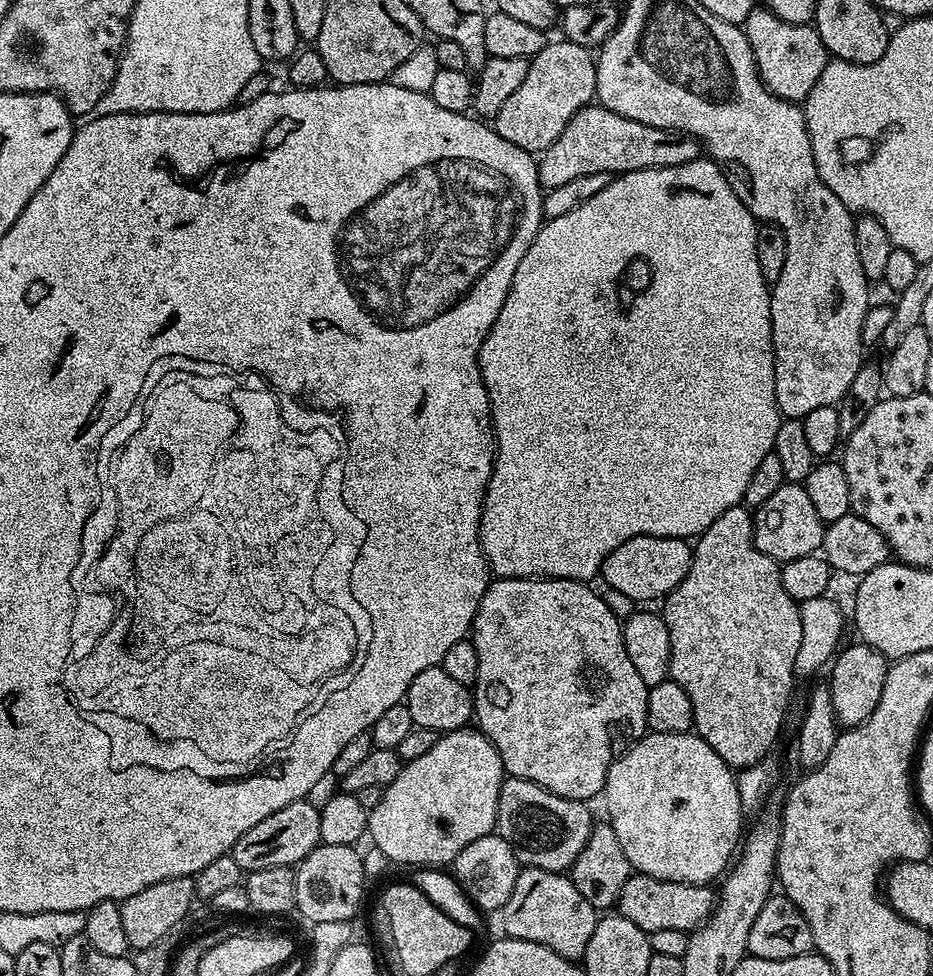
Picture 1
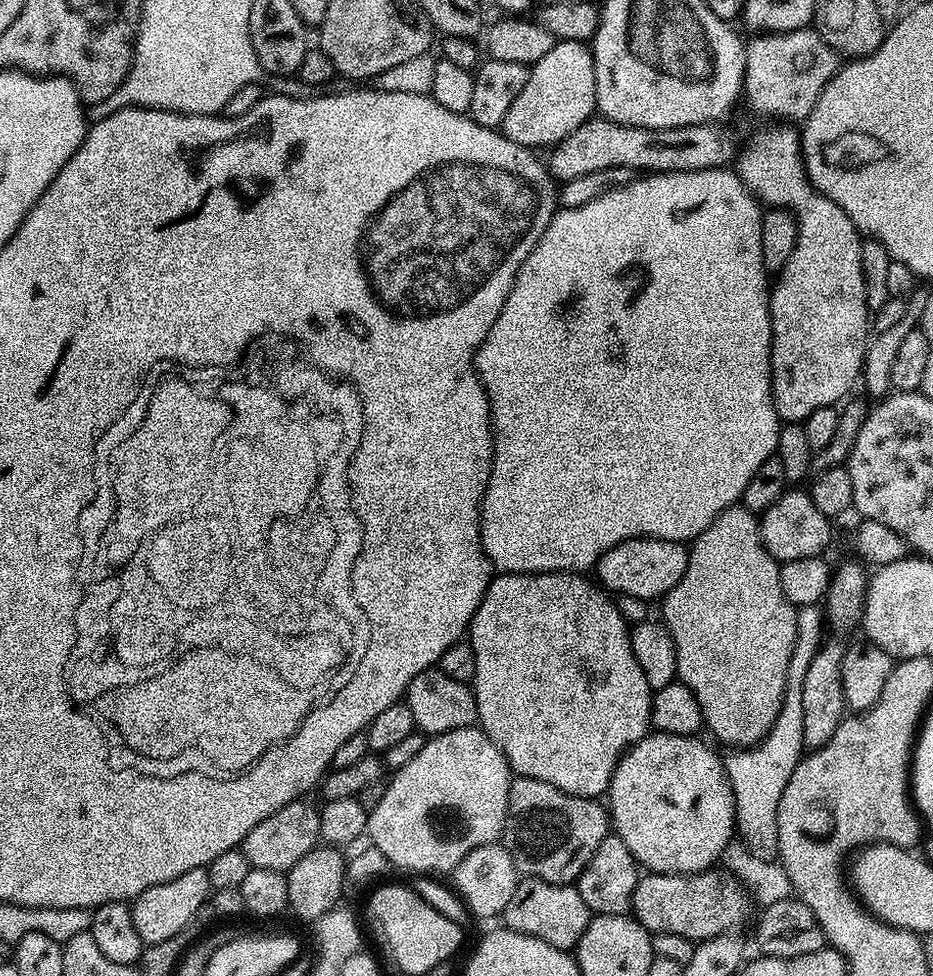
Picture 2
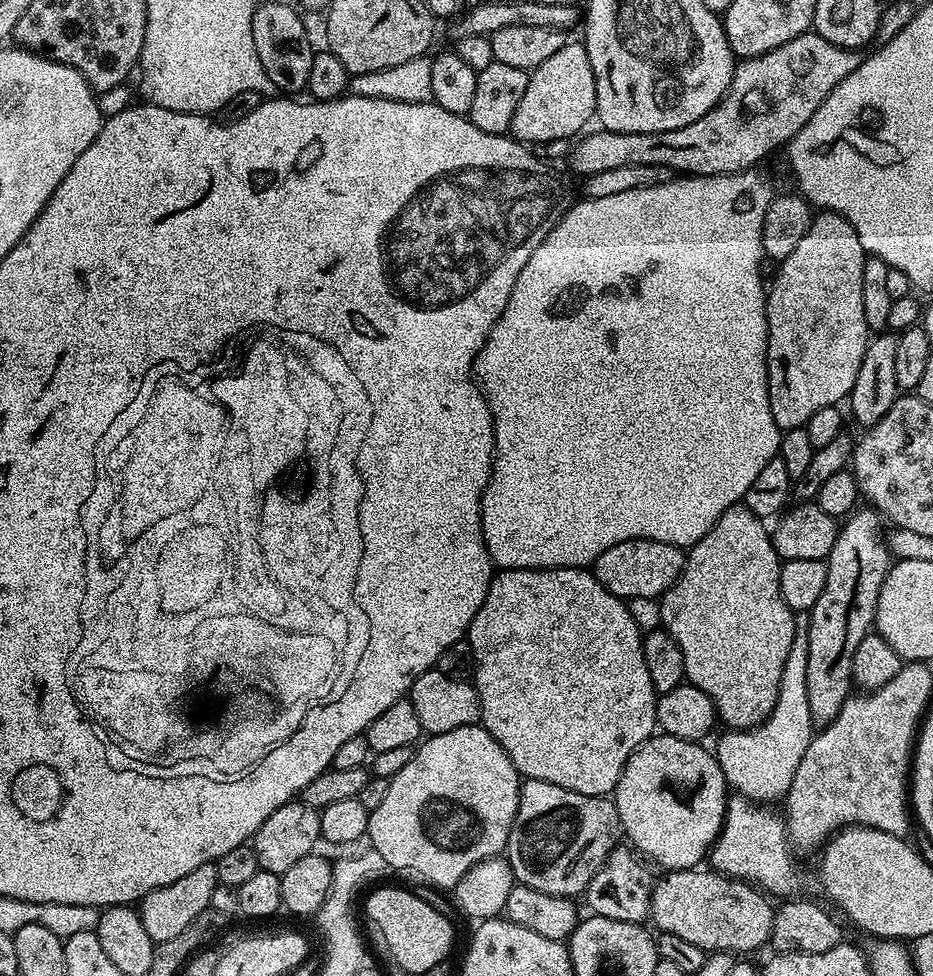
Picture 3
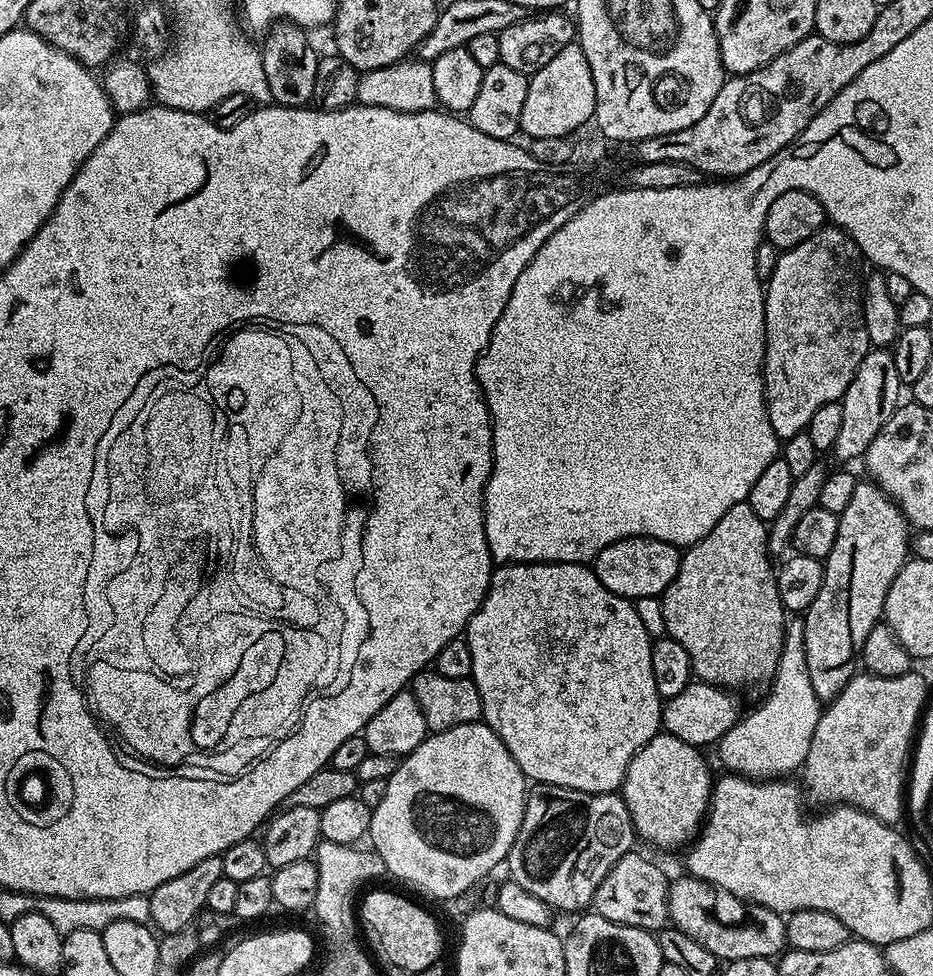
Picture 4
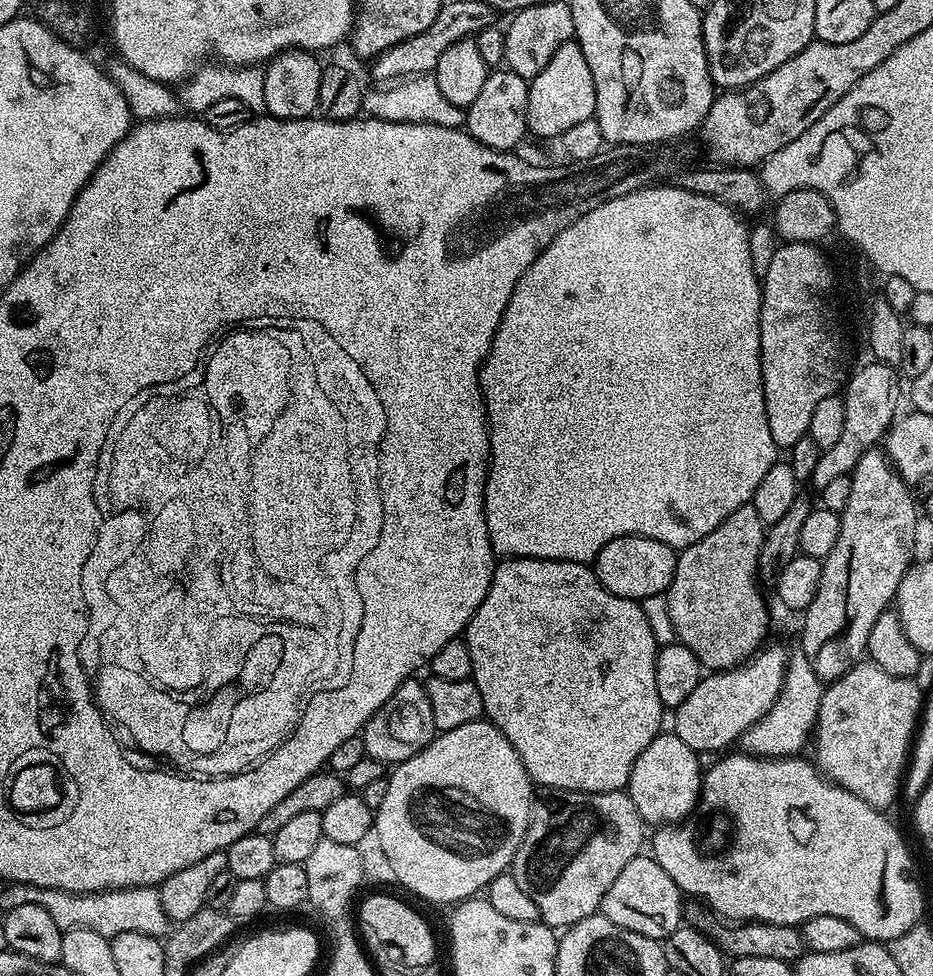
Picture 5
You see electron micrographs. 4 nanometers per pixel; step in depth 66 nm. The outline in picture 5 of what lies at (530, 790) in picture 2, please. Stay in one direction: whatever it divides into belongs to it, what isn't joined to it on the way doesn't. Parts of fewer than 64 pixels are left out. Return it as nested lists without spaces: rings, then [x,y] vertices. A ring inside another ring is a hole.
[[[627,791],[618,792],[560,792],[552,794],[549,800],[544,800],[535,805],[532,809],[532,817],[528,823],[526,834],[522,838],[522,842],[516,851],[516,857],[512,859],[510,865],[510,875],[516,879],[518,886],[522,886],[522,890],[531,900],[534,906],[538,906],[538,914],[540,920],[547,924],[553,930],[567,930],[573,924],[582,922],[582,918],[590,918],[600,912],[600,903],[606,894],[606,890],[610,890],[610,886],[614,883],[614,878],[618,878],[618,874],[622,874],[622,870],[626,867],[626,862],[630,862],[630,858],[641,855],[643,846],[646,844],[646,825],[644,819],[638,814],[638,806],[634,806],[634,802],[629,798]]]

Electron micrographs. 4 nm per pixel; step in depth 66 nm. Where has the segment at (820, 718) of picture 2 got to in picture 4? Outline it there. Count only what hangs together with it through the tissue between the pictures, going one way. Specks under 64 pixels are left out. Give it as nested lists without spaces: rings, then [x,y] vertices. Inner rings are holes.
[[[875,482],[857,483],[846,510],[838,513],[838,538],[824,560],[822,590],[802,619],[811,685],[821,702],[838,698],[858,672],[860,651],[874,626],[881,623],[890,582],[910,556],[910,525],[900,508]]]

